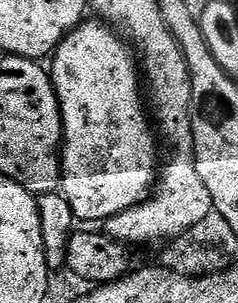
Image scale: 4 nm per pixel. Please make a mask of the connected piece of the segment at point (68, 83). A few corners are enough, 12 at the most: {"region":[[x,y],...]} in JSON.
{"region":[[129,43],[56,45],[60,190],[104,224],[151,195],[158,134]]}

